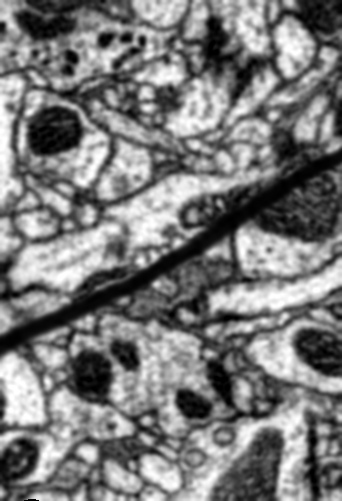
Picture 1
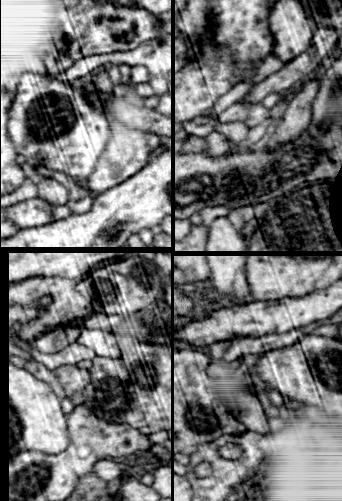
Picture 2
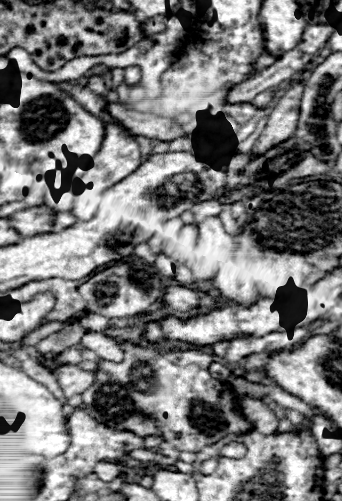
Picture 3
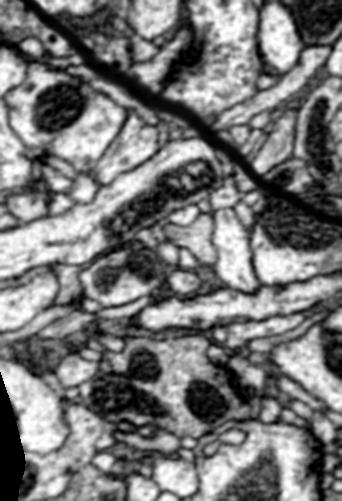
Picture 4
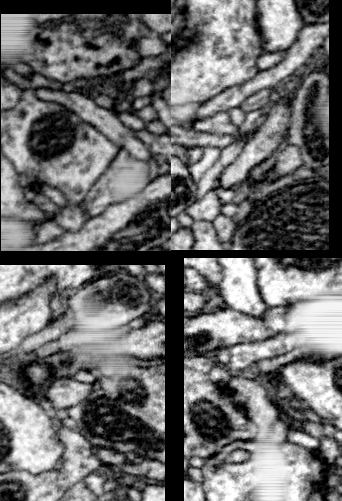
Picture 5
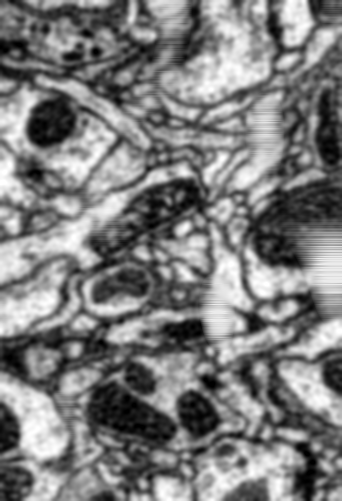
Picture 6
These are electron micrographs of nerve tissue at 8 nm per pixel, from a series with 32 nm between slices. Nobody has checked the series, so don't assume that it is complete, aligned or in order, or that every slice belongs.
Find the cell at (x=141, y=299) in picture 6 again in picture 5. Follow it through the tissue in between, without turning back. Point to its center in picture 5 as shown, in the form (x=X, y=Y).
(x=114, y=302)

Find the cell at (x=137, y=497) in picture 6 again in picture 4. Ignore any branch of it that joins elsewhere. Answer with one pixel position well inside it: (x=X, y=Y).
(x=141, y=490)

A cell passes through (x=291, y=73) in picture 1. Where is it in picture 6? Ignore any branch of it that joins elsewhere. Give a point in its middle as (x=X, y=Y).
(x=294, y=20)

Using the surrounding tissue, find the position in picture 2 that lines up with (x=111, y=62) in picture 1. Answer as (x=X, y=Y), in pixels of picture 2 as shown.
(x=104, y=43)

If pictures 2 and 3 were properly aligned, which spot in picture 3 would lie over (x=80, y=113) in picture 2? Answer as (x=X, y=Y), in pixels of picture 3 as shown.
(x=73, y=114)

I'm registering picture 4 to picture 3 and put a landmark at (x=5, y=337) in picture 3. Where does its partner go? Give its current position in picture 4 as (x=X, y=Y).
(x=3, y=326)

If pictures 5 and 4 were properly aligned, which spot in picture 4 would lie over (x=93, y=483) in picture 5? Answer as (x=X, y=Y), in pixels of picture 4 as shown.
(x=104, y=462)

